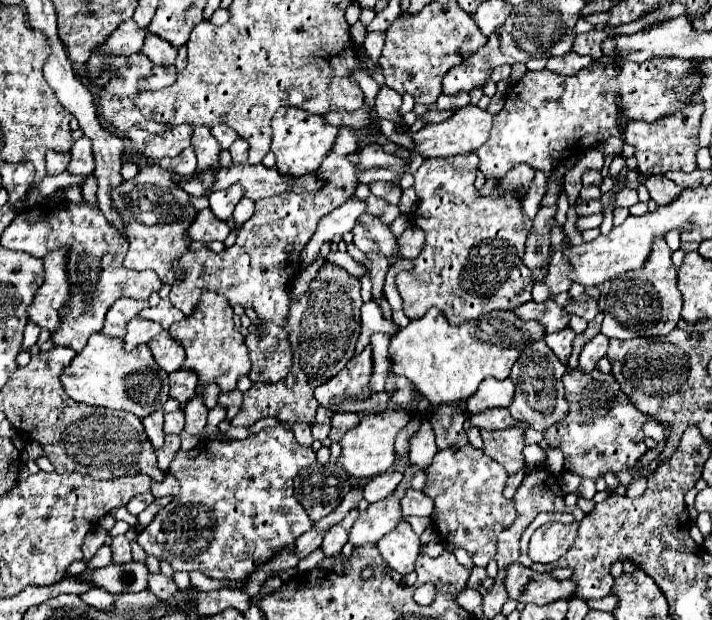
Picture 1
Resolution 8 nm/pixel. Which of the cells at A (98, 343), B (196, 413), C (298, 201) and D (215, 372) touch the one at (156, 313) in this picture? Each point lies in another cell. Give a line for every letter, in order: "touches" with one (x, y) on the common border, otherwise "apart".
A: apart
B: apart
C: touches (176, 307)
D: touches (176, 322)

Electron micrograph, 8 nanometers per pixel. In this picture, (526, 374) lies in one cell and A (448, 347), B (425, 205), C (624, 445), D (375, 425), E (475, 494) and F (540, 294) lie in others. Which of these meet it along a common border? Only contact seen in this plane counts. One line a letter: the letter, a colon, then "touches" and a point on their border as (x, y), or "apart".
A: touches (522, 351)
B: apart
C: touches (564, 400)
D: apart
E: apart
F: apart

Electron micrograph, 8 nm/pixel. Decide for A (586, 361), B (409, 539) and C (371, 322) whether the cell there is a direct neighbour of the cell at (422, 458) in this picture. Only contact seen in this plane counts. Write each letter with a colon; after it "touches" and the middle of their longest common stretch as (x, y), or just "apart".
A: apart
B: apart
C: apart

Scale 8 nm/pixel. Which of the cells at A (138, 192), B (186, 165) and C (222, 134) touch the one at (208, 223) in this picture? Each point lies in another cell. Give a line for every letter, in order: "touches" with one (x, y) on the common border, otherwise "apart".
A: touches (188, 227)
B: apart
C: apart

